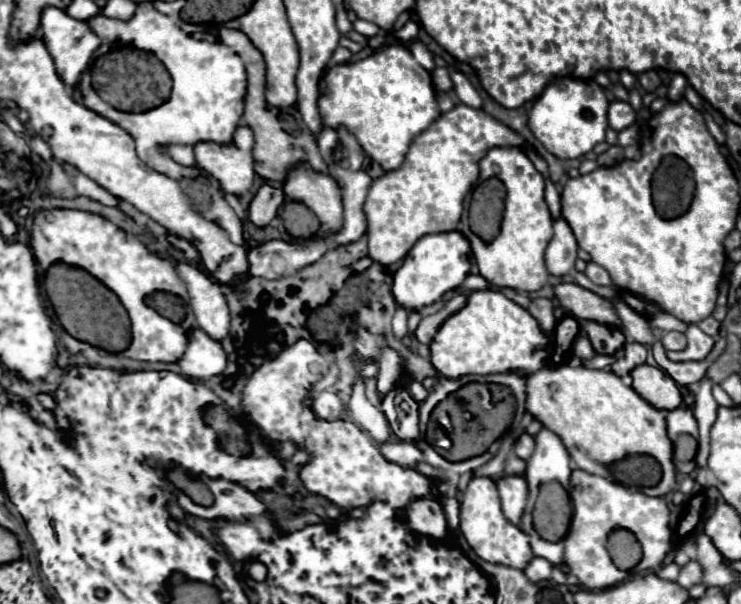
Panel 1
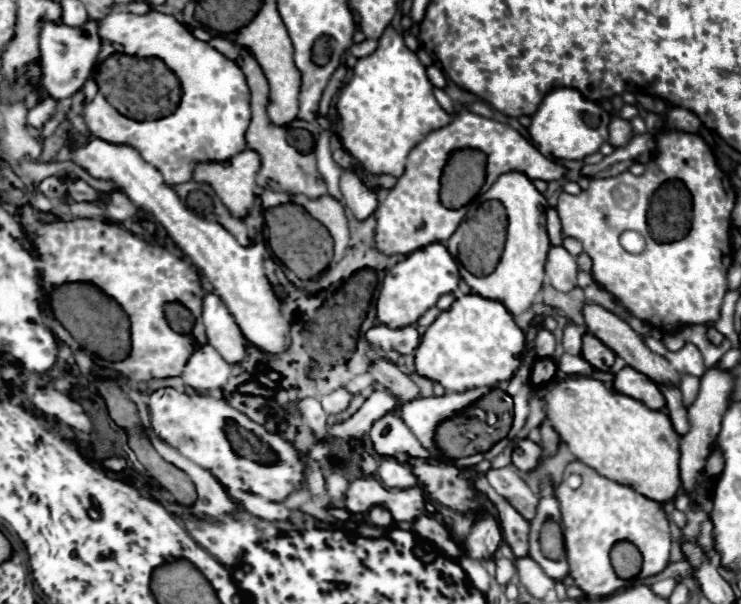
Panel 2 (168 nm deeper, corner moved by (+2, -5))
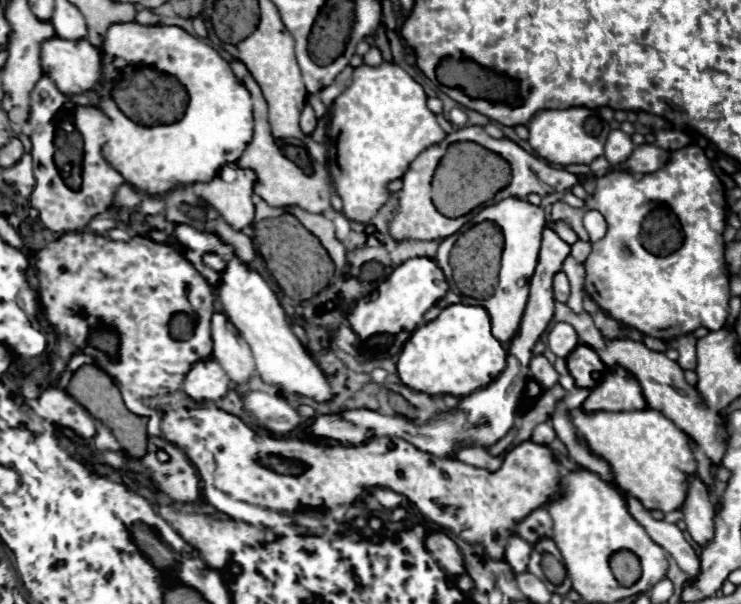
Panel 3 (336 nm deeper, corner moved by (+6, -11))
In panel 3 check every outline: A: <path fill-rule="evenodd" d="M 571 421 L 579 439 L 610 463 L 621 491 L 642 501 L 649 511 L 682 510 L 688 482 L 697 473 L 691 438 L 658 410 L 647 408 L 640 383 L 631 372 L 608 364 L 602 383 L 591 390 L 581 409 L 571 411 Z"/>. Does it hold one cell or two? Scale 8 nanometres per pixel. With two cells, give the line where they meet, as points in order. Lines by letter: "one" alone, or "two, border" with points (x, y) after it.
A: two, border (646, 408), (589, 412), (583, 408), (581, 409)

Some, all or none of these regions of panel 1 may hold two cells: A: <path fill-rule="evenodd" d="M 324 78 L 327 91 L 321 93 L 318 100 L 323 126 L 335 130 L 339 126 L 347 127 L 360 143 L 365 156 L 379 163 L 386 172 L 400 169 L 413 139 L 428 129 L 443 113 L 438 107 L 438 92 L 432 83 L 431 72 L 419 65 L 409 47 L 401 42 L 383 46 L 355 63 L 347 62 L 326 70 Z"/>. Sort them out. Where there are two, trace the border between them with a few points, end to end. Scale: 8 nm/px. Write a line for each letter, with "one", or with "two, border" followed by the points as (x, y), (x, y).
A: one

